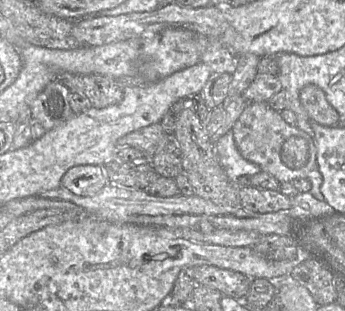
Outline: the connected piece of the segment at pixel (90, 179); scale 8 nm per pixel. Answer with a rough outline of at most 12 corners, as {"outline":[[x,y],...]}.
{"outline":[[74,166],[61,179],[80,196],[108,183],[105,167]]}

